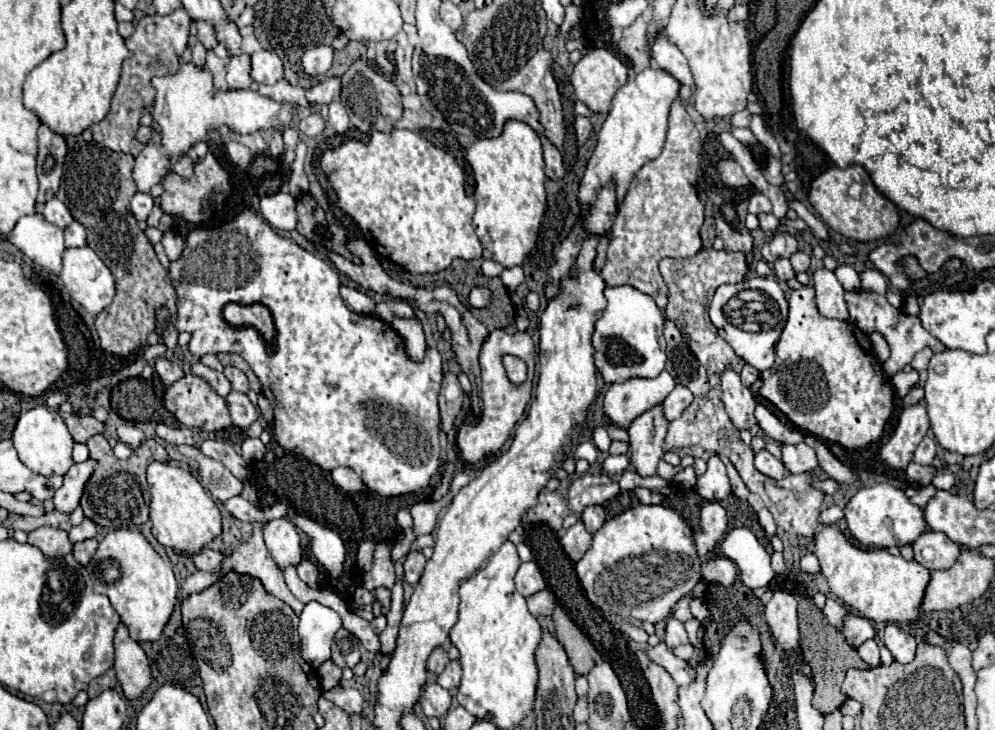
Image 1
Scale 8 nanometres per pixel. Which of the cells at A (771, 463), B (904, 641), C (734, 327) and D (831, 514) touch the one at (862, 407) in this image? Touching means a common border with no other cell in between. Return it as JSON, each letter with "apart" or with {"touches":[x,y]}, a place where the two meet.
{"A":"apart","B":"apart","C":{"touches":[779,338]},"D":"apart"}

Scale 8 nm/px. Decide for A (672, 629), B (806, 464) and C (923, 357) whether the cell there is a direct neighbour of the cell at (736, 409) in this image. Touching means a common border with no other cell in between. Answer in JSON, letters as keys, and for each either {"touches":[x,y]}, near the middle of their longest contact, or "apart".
{"A":"apart","B":"apart","C":"apart"}

